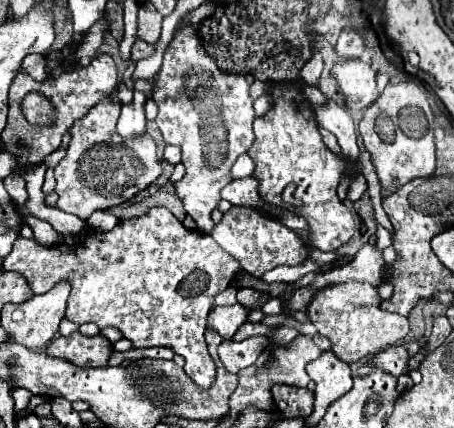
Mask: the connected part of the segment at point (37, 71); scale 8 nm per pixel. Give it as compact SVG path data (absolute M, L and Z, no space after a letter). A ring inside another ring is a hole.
M29 55L29 57L25 57L23 59L23 63L21 63L23 67L23 71L27 71L35 81L43 81L45 77L47 77L47 73L49 73L49 69L47 69L47 59L43 57L43 55Z

